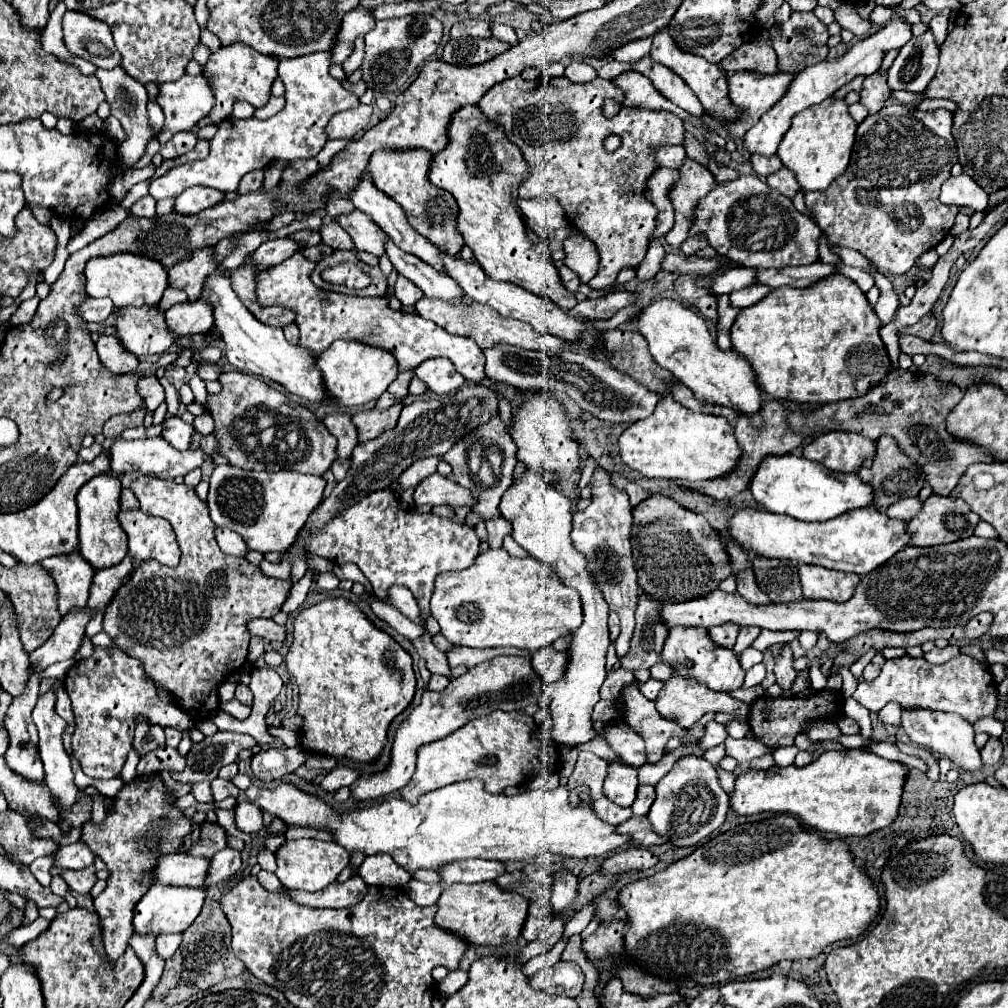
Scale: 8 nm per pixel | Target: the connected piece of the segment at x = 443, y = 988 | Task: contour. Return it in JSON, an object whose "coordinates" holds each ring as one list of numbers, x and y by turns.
{"coordinates":[[455,969,455,971,449,971,447,977,439,983,439,991,441,991,445,997,449,997,449,995,453,995,455,991,459,991,465,983,467,983,467,971]]}

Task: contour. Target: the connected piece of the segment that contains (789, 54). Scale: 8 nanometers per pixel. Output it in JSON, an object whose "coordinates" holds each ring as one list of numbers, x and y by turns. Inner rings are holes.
{"coordinates":[[811,11,791,13,789,21,777,25,777,29,779,29,779,35,765,33,765,39,771,43,771,47,775,49,777,57,779,57,779,71,787,71,787,73,795,75,795,73,801,73,805,67,825,61,827,51,829,51,829,47,827,47,829,33,827,33,827,27]]}

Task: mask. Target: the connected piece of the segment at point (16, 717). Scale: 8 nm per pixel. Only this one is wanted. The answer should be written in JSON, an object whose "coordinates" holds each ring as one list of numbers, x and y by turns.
{"coordinates":[[68,659,59,663,56,663,41,673,33,673,29,677,29,681,25,683,25,691,21,695,17,695,13,699,13,703,9,705,7,709,7,715,5,715,5,727,7,727,7,733,9,733,9,749,5,753,5,761,9,765,9,769,13,773,17,773,19,777,23,777,25,781,29,783,35,783,35,785,41,785,43,783,43,761,39,757,39,749,37,749,37,743,39,743,39,737,37,737,37,729,35,729,35,723,31,719,31,711,35,709,37,705,37,695,39,695,39,683,43,678,58,678,64,679,76,661,74,659]]}

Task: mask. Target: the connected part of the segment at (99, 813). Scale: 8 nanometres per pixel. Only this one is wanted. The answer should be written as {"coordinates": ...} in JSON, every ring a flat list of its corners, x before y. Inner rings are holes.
{"coordinates":[[93,786,85,788,85,794,93,797,93,811,91,821,95,824,101,823,106,817,106,810,104,806,104,797,100,792]]}

